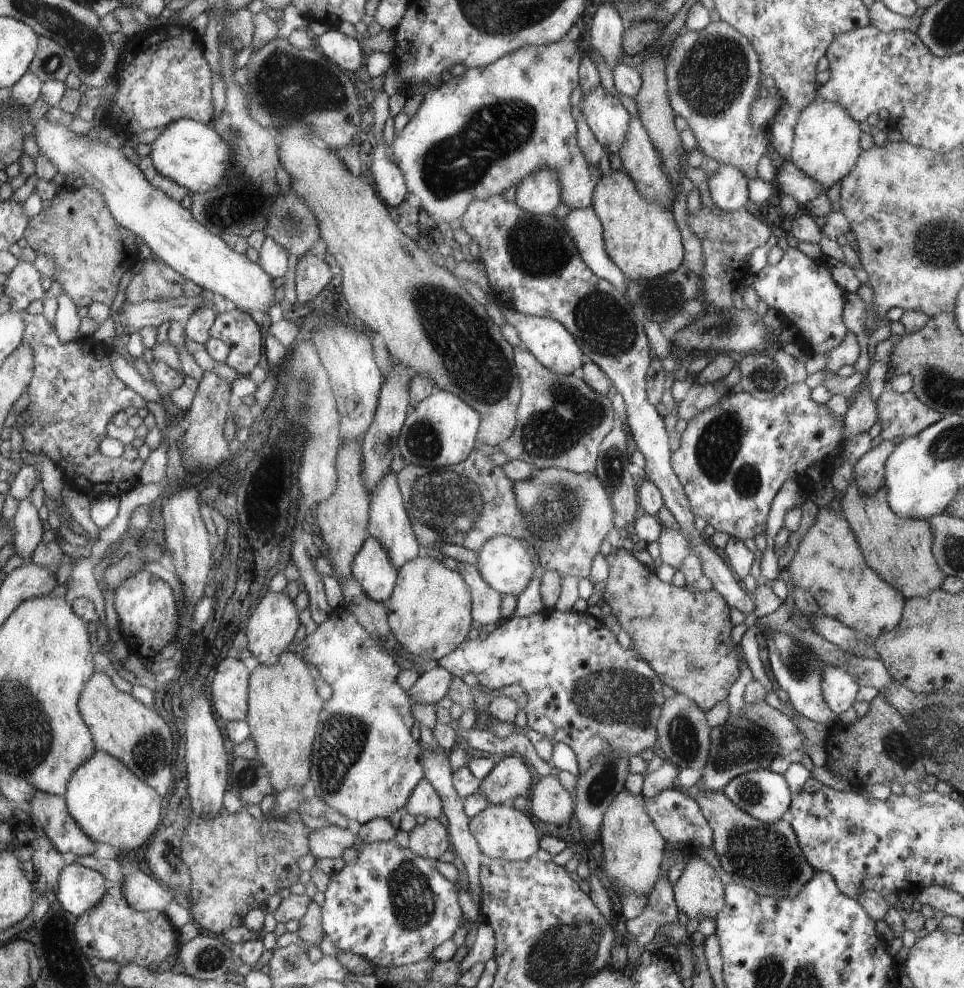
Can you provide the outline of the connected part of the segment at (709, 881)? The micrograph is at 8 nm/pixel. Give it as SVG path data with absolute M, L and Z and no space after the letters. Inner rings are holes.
M694 858L686 864L684 872L673 886L675 903L680 912L688 918L698 920L700 924L703 920L714 919L722 912L726 904L726 886L722 882L722 877L716 873L704 859Z

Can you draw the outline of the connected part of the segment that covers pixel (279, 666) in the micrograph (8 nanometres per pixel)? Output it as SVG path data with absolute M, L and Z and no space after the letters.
M283 652L274 666L257 665L251 673L245 721L250 727L250 739L256 742L255 760L266 766L274 796L292 786L304 789L310 785L312 746L324 702L299 653Z

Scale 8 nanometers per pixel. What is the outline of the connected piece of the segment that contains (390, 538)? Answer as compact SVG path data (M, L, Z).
M391 469L386 472L386 476L378 482L376 490L372 492L370 524L370 536L379 540L380 544L386 548L388 556L393 559L396 570L402 568L408 560L414 560L418 558L418 555L423 554L411 525L408 507L403 501L403 493L400 492L399 477Z

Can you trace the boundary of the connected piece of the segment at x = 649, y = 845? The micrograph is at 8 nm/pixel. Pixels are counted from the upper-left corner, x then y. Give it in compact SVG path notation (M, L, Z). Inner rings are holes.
M622 789L612 800L610 808L604 814L598 842L602 851L603 876L610 880L618 898L620 898L620 886L646 898L652 894L652 888L656 886L656 880L660 876L660 864L664 860L666 842L662 835L644 808L642 794L634 796Z

